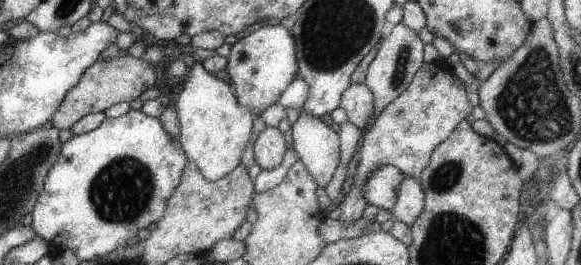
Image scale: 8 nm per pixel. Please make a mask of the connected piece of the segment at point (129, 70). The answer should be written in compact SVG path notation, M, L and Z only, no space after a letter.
M129 54L113 59L100 59L90 70L87 70L86 74L83 74L82 82L70 91L59 113L55 114L54 124L60 130L70 130L89 114L102 115L105 110L115 104L130 103L135 98L139 98L147 89L155 85L156 79L156 68L147 60L133 58Z

